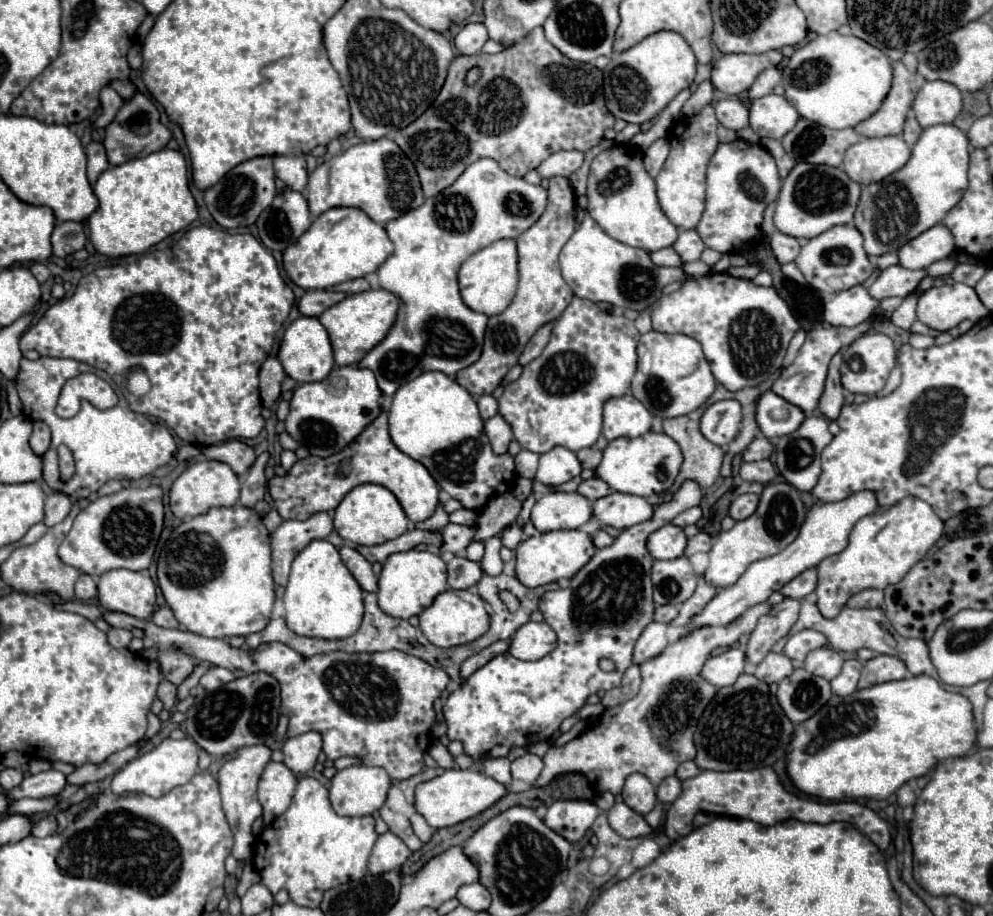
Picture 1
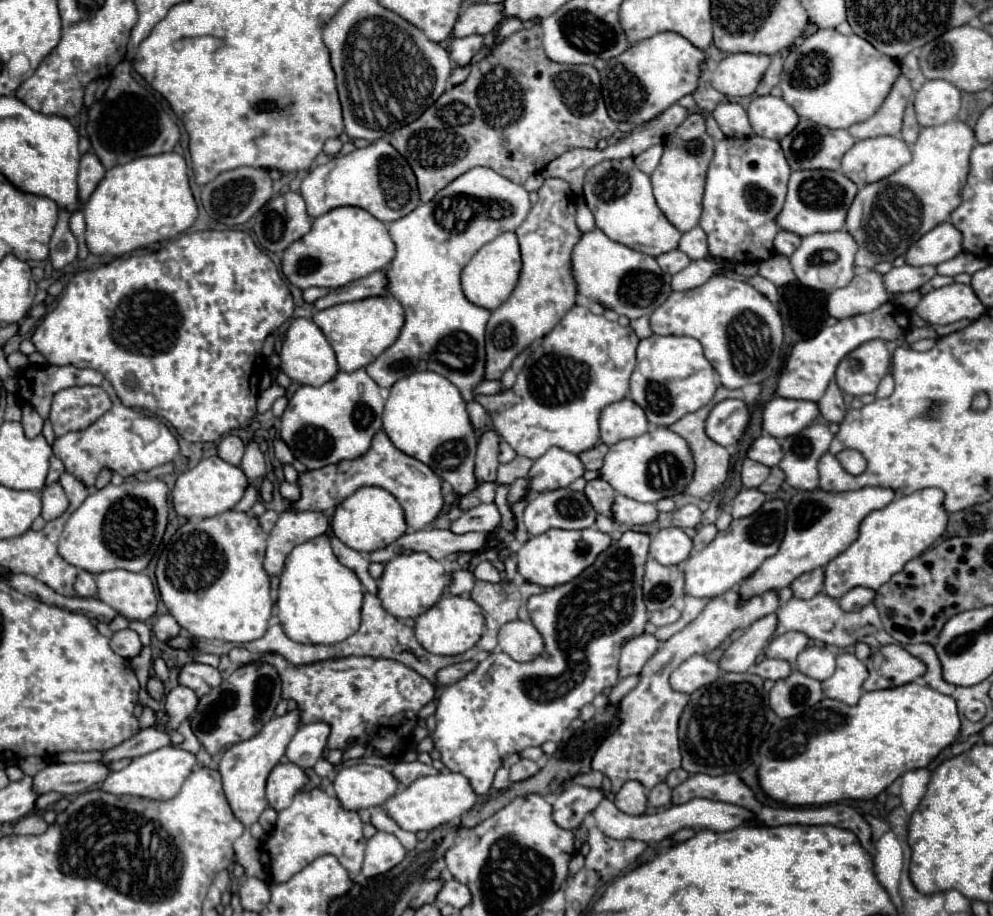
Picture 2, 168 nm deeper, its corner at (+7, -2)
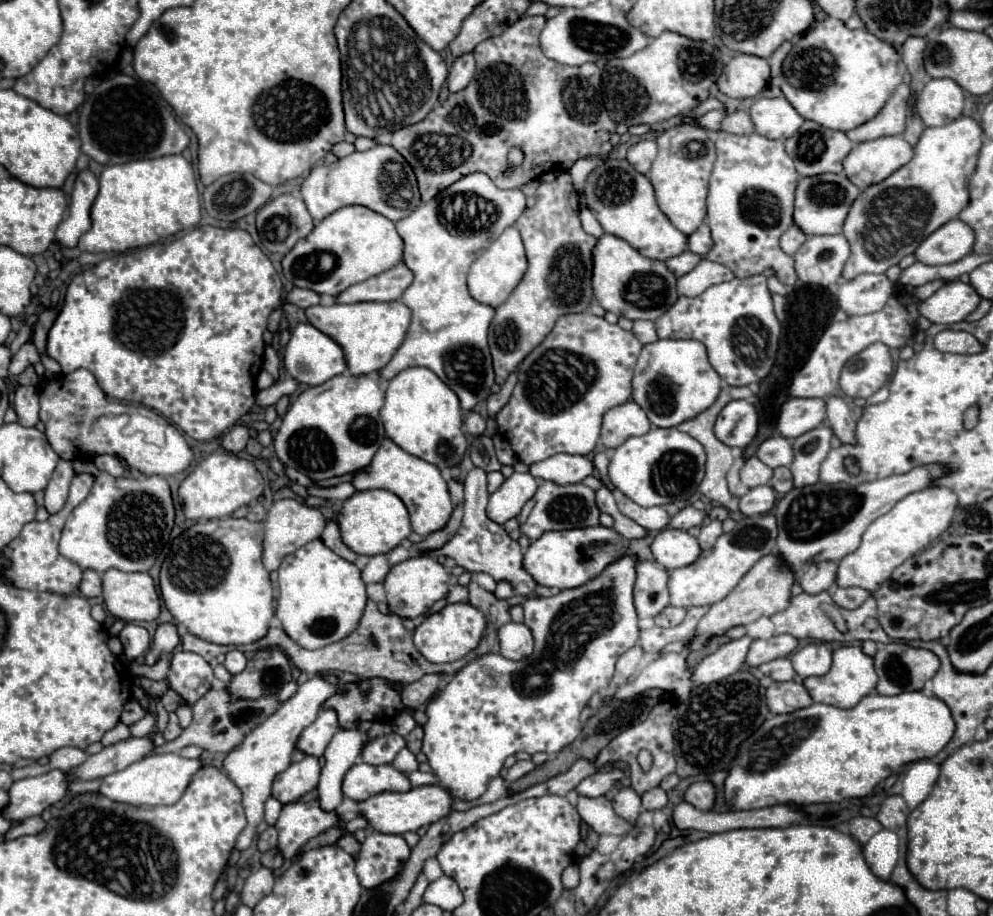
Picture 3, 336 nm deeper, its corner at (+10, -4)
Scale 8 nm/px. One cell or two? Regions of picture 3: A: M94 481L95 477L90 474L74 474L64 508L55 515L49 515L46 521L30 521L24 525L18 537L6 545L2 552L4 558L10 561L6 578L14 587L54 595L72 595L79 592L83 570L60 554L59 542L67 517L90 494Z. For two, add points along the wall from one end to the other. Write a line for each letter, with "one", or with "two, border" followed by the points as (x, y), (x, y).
A: one

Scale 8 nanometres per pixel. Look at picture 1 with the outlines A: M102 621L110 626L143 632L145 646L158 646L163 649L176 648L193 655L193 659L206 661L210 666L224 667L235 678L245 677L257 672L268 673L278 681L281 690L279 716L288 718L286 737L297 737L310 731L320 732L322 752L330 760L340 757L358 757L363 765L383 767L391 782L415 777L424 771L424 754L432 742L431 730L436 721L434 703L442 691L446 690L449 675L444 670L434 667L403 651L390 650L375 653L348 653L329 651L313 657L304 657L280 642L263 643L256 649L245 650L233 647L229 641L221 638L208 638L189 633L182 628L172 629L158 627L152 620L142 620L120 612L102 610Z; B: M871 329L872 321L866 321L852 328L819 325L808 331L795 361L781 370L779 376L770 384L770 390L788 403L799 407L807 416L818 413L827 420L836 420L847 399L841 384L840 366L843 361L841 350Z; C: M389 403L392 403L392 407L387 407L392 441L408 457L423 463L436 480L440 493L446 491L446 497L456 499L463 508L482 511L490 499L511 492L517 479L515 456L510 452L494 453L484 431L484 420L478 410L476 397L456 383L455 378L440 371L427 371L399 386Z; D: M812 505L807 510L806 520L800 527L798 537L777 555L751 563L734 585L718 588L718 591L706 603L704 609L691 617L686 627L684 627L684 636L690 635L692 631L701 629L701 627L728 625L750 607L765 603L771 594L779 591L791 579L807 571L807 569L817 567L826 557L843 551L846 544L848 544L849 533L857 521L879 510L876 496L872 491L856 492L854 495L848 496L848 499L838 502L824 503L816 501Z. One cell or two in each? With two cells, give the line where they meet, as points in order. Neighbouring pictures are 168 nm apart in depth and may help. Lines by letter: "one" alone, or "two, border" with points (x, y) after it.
A: one
B: two, border (840, 352), (831, 357), (827, 366), (817, 412)
C: one
D: one

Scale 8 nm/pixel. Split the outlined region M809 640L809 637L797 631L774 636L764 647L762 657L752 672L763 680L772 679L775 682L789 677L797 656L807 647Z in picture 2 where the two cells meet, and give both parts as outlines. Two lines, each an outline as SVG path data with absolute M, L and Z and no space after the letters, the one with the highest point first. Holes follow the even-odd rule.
M789 631L789 633L782 633L782 635L774 636L768 642L762 651L762 657L784 659L794 665L797 656L807 647L809 640L809 637L801 632Z
M761 657L759 661L754 665L754 672L757 676L761 677L761 679L769 679L772 681L779 681L781 679L785 679L789 677L794 670L792 663L789 661L785 661L784 659L768 659Z

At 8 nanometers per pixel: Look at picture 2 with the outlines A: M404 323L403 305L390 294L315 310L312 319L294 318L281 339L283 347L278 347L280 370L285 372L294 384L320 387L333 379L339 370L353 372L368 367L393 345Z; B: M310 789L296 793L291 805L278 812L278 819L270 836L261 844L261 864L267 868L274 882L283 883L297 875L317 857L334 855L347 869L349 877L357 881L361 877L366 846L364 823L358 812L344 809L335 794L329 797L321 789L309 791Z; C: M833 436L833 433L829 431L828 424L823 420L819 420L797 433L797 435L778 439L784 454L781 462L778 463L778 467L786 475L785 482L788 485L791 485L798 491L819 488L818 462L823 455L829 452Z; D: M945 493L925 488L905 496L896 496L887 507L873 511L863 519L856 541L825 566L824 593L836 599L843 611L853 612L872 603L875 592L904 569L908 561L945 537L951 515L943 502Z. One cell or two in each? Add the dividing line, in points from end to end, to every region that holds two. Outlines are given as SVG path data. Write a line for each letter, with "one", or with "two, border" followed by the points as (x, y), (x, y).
A: two, border (312, 319), (334, 350), (339, 369)
B: one
C: one
D: two, border (875, 591), (865, 586), (854, 586), (836, 599)

